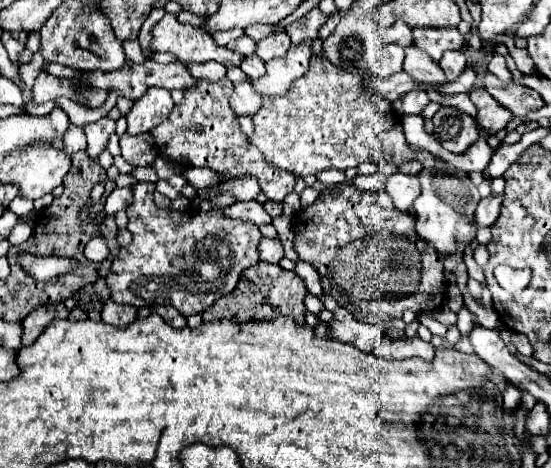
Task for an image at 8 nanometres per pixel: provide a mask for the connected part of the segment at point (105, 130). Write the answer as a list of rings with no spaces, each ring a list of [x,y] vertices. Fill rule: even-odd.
[[[102,117],[94,123],[86,123],[82,125],[84,133],[86,133],[86,139],[88,139],[88,149],[86,153],[92,157],[92,159],[98,159],[98,155],[106,149],[106,143],[108,143],[108,137],[114,133],[116,129],[116,121],[110,119],[110,117]]]

